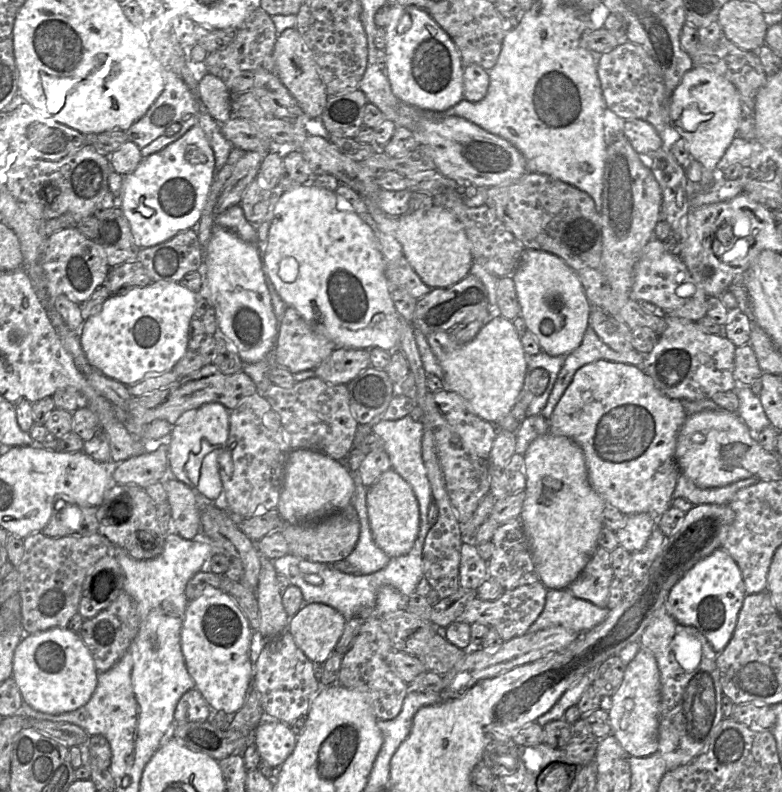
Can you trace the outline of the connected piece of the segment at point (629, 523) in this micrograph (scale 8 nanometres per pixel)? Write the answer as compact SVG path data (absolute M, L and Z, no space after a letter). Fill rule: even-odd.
M649 513L626 516L624 527L615 532L619 545L630 553L642 550L656 526L656 521L657 518Z

